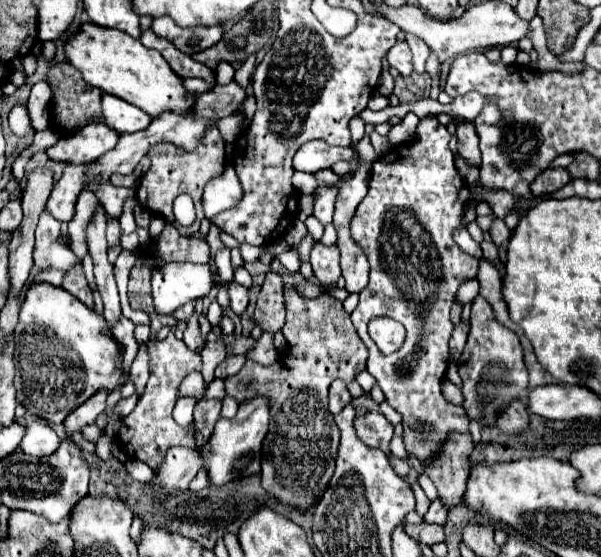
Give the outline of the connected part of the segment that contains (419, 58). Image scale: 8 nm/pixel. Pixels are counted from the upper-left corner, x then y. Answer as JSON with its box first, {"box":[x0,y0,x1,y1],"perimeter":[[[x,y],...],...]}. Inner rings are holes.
{"box":[406,34,430,72],"perimeter":[[[406,34],[406,42],[414,54],[414,72],[424,72],[424,64],[426,64],[426,58],[430,54],[430,48],[424,44],[424,40],[420,40],[418,36],[412,36],[412,34]]]}

